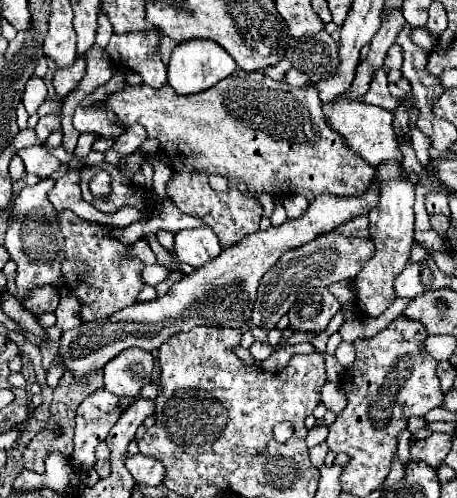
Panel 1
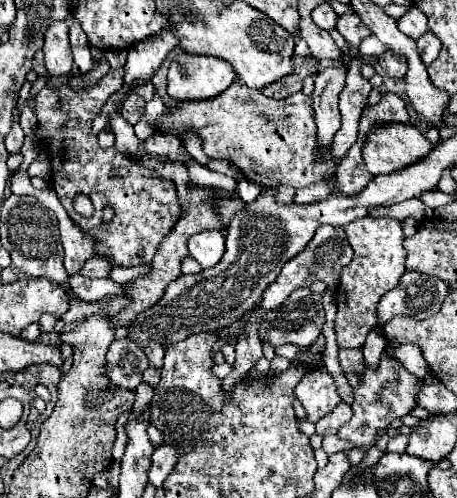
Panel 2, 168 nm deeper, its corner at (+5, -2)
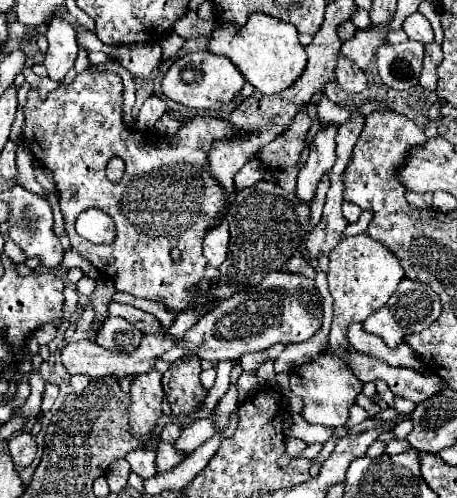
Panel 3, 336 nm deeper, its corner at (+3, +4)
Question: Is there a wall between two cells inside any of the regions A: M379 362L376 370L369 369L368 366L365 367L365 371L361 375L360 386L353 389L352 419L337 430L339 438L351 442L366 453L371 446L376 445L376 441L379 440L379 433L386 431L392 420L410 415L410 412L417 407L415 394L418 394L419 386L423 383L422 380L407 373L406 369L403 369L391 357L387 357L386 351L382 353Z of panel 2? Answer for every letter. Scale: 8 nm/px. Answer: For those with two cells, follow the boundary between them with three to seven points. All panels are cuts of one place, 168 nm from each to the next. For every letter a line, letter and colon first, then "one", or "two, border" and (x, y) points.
A: one

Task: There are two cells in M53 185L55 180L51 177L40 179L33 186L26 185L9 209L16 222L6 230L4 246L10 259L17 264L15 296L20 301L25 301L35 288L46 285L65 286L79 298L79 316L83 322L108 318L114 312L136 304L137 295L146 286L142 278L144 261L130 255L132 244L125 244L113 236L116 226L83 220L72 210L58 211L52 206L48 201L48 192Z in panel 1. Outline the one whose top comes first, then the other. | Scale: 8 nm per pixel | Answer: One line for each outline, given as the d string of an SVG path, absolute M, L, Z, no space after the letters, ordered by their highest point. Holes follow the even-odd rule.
M51 177L40 179L38 184L26 185L15 198L9 212L16 222L6 230L4 246L10 259L17 264L14 294L20 301L25 301L35 288L46 285L63 286L61 264L64 260L64 239L56 225L57 208L48 201L48 192L55 185Z
M57 210L56 225L64 239L64 260L61 264L63 286L79 298L79 304L81 305L79 316L81 316L83 322L108 318L114 312L136 304L137 295L141 292L143 286L146 286L142 278L144 261L130 255L132 244L125 244L125 242L121 242L113 236L113 229L116 226L83 220L72 210Z

